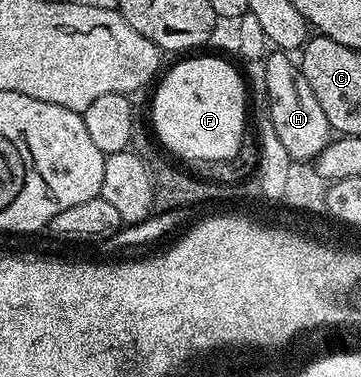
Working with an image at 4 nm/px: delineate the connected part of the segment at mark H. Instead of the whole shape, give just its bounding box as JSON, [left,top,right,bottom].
[262,50,331,162]

